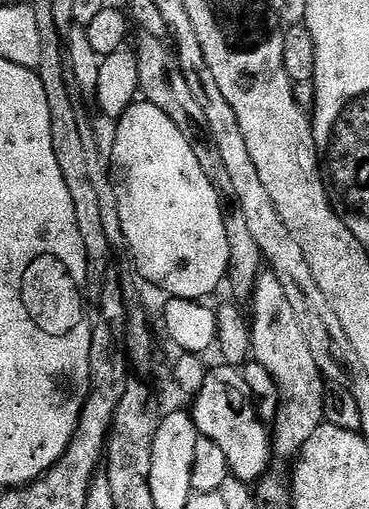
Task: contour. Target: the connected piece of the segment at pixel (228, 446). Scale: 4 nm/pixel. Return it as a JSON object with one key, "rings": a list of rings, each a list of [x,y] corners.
{"rings":[[[219,365],[205,376],[202,386],[194,396],[196,404],[190,407],[192,420],[203,438],[214,441],[226,453],[229,472],[249,485],[256,479],[256,423],[258,412],[252,402],[250,385],[235,366]]]}

